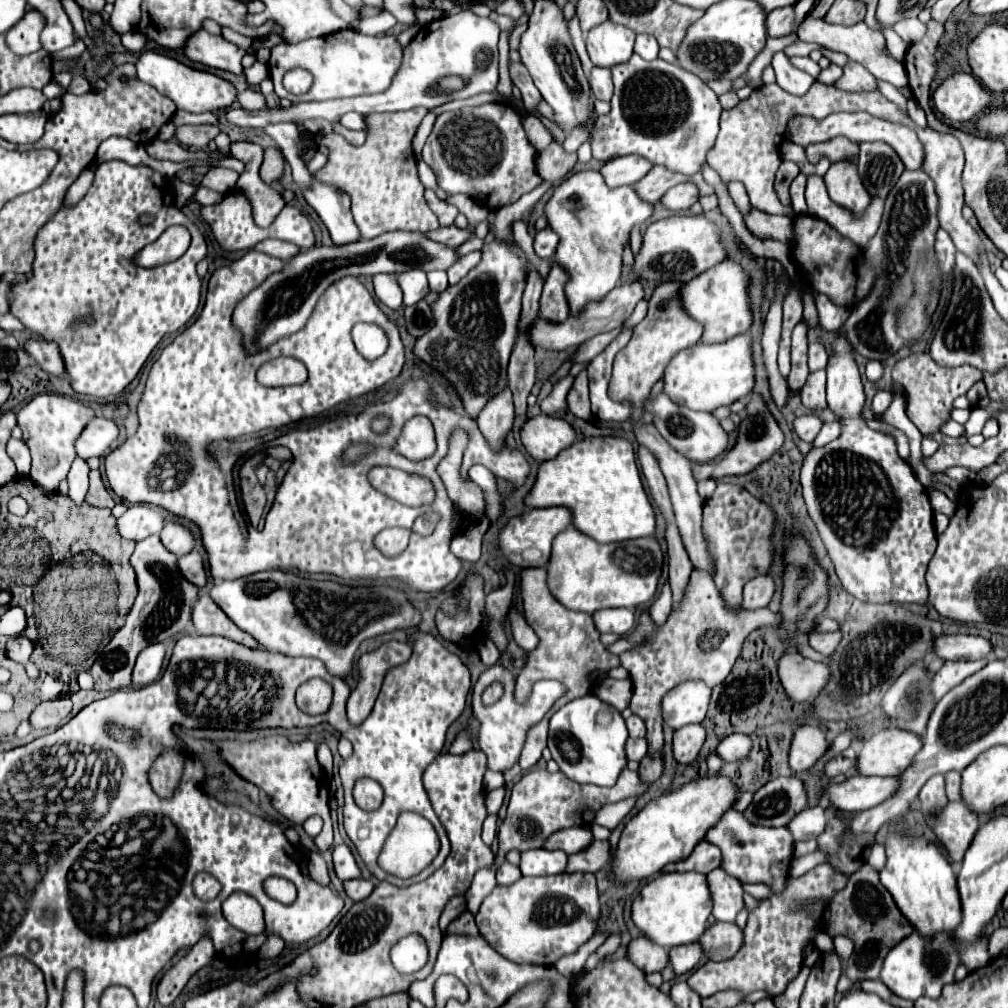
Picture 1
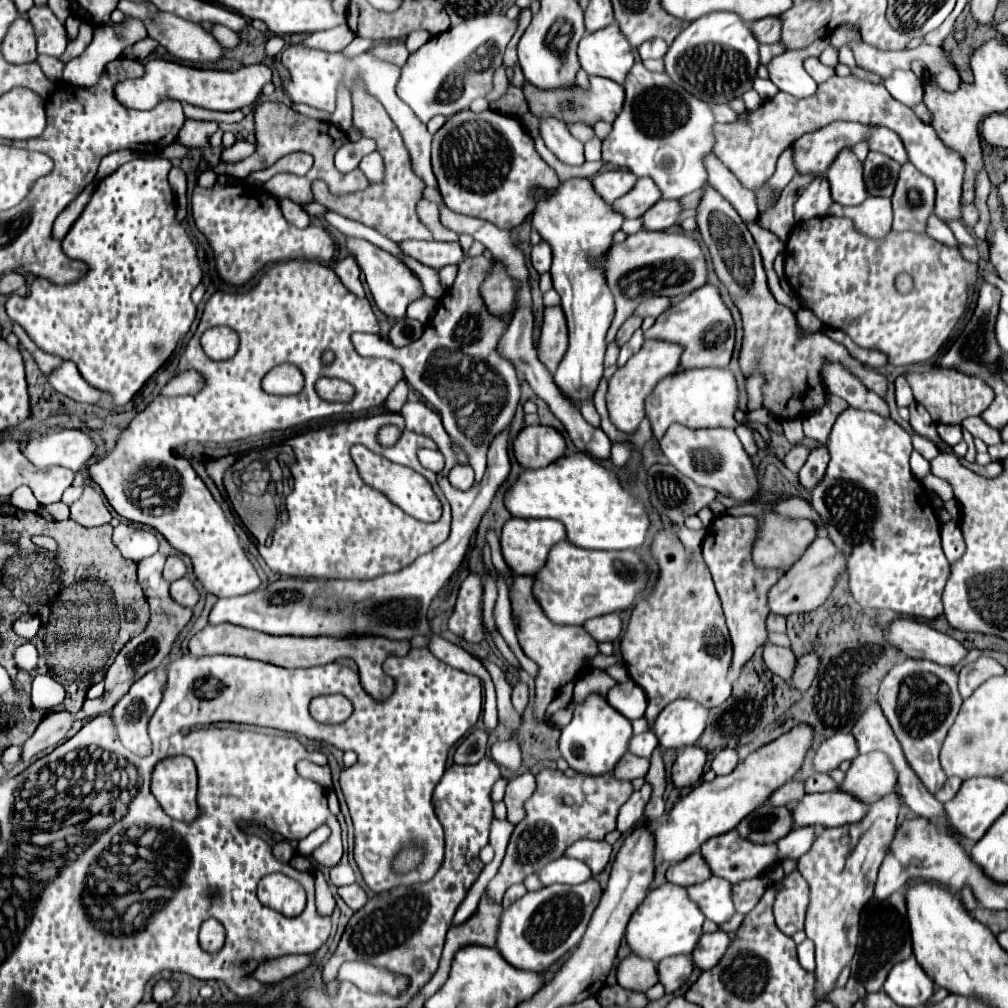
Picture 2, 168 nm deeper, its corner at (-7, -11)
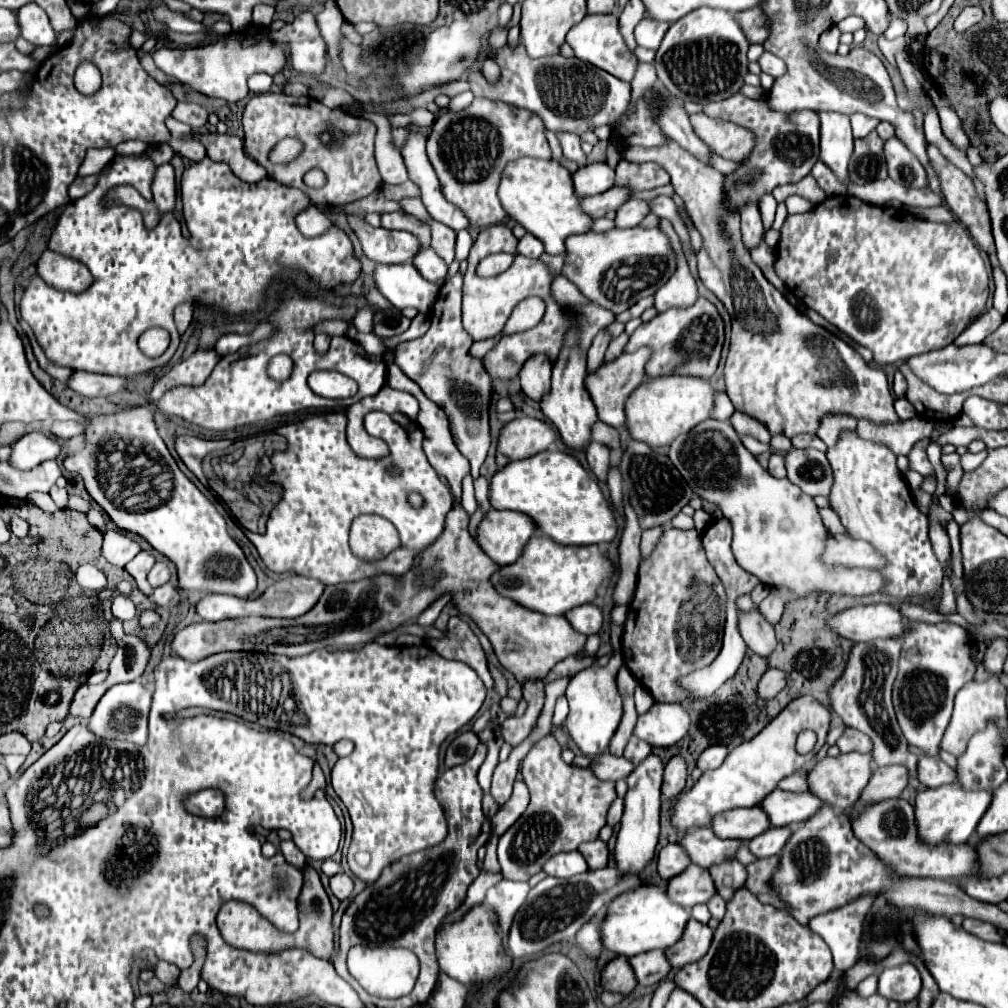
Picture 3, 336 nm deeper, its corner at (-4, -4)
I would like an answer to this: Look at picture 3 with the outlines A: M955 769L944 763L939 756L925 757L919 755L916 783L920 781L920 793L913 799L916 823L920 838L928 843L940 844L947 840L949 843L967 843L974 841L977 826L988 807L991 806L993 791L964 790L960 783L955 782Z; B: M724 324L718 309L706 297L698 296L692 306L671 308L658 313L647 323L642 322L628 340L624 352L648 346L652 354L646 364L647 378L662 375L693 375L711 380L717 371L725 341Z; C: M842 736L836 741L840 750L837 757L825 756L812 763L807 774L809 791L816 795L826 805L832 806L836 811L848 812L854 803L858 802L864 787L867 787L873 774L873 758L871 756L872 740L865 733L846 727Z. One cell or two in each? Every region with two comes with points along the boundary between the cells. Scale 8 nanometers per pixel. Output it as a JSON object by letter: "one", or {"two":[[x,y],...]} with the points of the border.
{"A":{"two":[[955,782],[938,786],[922,788]]},"B":"one","C":{"two":[[840,753],[857,751],[870,754]]}}

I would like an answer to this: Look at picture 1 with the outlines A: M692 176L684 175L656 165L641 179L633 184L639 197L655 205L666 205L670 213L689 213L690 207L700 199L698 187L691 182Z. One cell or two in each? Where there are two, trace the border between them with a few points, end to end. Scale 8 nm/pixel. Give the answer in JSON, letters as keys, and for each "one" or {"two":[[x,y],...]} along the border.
{"A":{"two":[[690,181],[675,184],[660,199],[660,204]]}}

